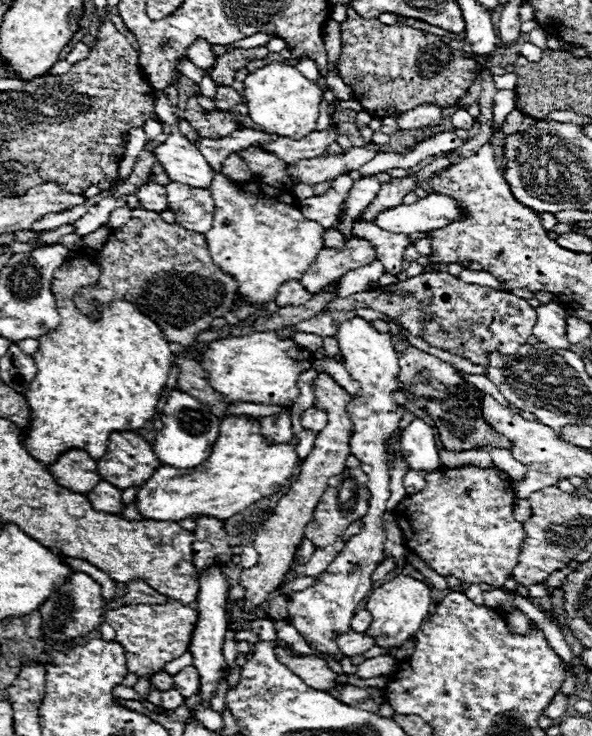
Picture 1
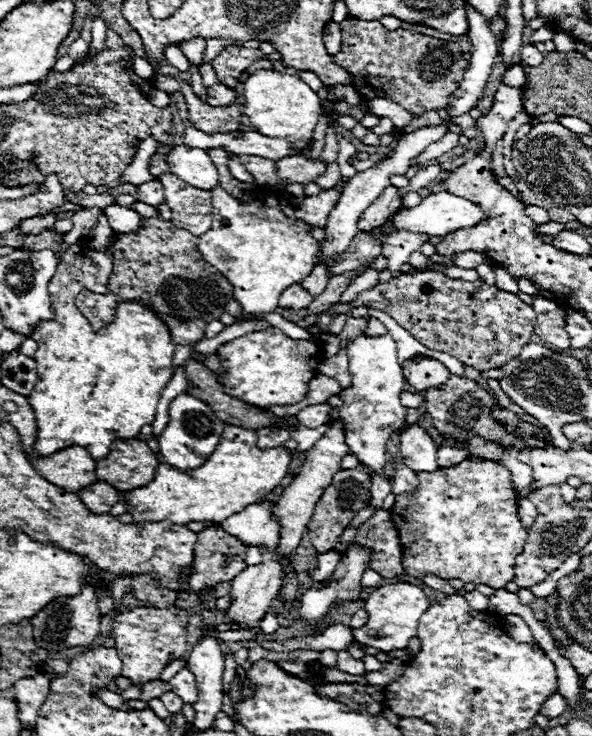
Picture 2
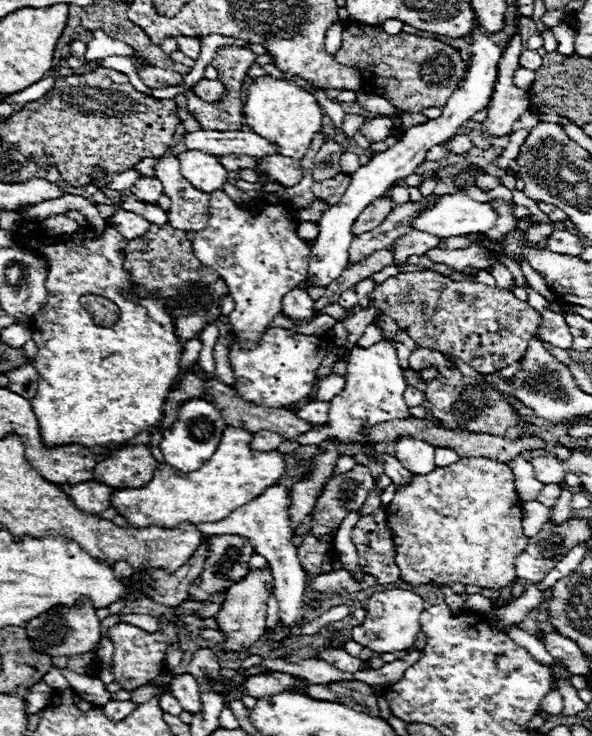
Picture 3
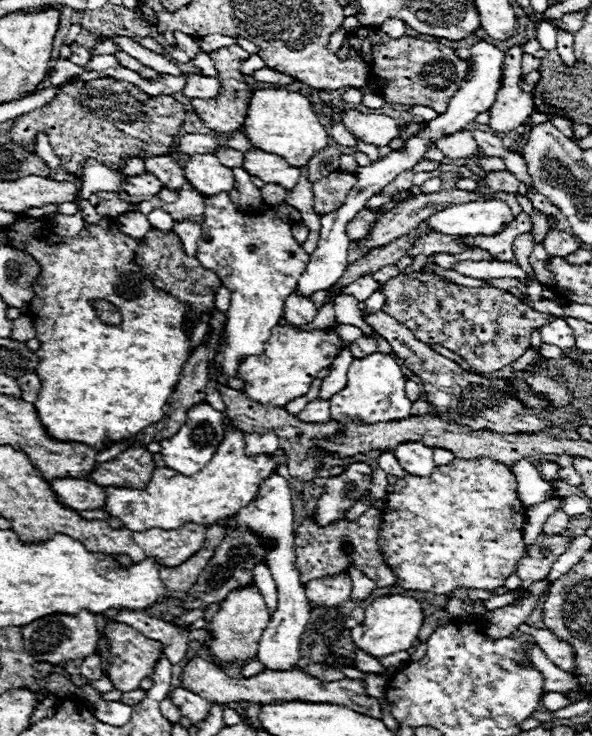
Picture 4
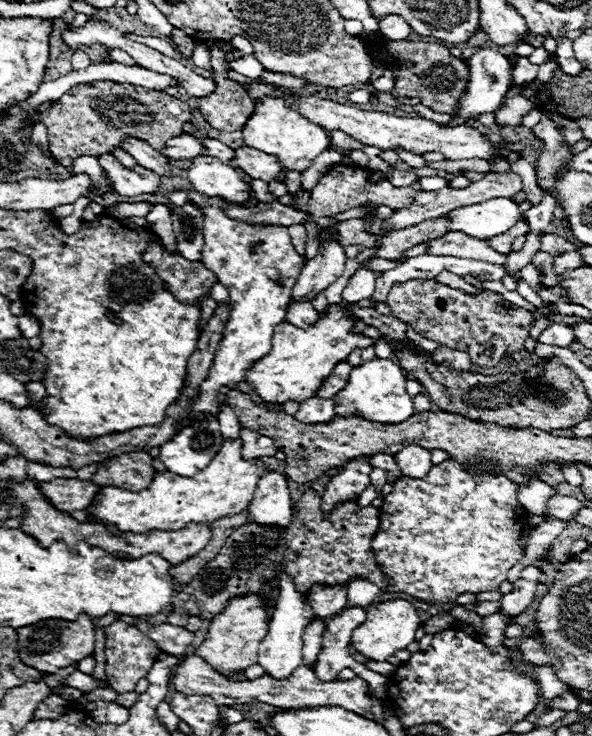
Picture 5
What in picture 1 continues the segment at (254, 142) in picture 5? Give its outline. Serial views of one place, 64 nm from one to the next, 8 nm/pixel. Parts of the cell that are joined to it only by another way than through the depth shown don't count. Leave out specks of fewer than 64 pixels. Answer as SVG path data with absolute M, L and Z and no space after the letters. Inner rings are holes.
M268 64L256 72L250 72L244 80L244 102L248 116L264 128L266 134L278 134L292 140L302 140L316 130L320 88L308 82L292 64Z

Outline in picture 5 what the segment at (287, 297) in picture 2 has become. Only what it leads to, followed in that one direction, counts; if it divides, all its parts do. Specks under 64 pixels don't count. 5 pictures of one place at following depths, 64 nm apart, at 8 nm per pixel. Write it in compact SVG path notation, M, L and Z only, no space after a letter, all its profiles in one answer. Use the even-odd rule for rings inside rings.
M288 304L288 312L286 312L286 322L288 324L296 324L296 328L312 328L312 324L316 324L318 320L318 312L312 308L312 304Z

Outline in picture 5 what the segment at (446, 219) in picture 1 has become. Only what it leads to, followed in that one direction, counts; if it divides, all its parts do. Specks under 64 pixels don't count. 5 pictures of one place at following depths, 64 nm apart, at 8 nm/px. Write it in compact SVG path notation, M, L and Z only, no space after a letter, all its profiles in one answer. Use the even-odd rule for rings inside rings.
M492 198L482 204L456 208L450 216L452 232L458 230L468 236L478 236L482 240L504 234L518 220L522 220L520 208L512 198Z

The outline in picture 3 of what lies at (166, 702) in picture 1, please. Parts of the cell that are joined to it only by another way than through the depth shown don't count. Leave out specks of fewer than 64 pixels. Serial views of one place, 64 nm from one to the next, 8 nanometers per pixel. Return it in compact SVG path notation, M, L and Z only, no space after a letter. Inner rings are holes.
M166 692L166 694L162 696L162 700L160 700L160 708L162 708L164 712L172 714L172 716L180 716L180 712L182 712L182 708L180 708L178 700L176 700L170 692Z

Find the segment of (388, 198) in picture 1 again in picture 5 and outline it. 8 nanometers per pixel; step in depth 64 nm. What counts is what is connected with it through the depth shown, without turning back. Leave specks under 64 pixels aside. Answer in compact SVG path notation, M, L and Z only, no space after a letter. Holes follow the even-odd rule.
M354 218L354 220L344 220L340 224L336 224L336 232L338 232L338 242L342 248L350 246L350 244L360 244L360 246L374 246L378 242L376 236L368 236L364 230L364 220L362 218Z

